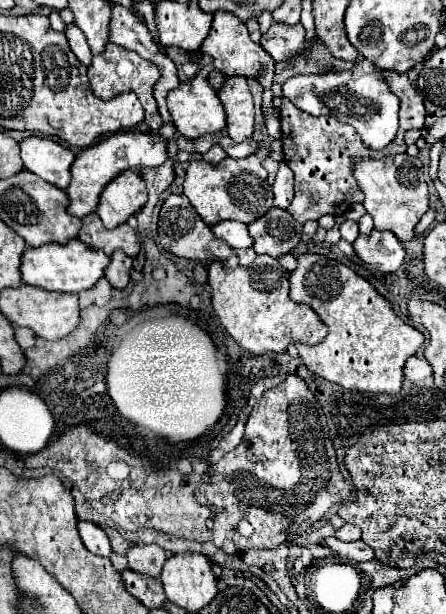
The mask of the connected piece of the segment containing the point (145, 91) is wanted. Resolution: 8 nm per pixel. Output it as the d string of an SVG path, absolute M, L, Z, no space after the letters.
M108 43L104 53L92 57L92 63L88 67L88 79L90 79L90 85L94 89L94 93L100 97L100 99L110 99L112 95L118 95L122 91L134 91L140 99L140 103L144 105L144 111L146 111L146 125L150 127L152 133L156 133L160 127L162 127L162 119L158 115L158 109L156 109L156 101L152 97L152 89L158 81L160 73L158 73L158 67L146 59L142 59L138 53L134 51L128 51L128 49L122 49L114 43Z

